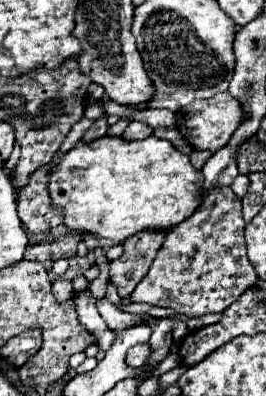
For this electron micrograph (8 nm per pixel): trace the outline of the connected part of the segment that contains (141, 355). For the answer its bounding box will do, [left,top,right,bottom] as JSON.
[126,345,148,367]

